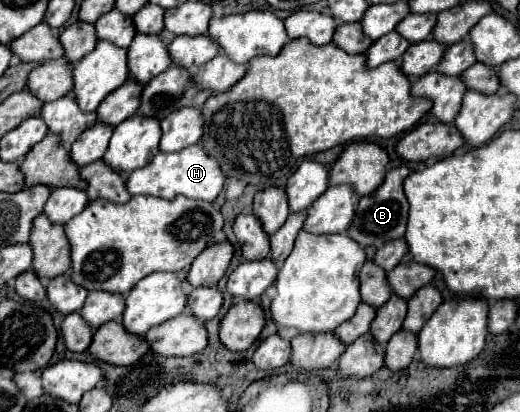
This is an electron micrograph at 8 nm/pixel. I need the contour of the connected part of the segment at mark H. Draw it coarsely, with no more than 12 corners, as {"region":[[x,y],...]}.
{"region":[[200,144],[158,152],[130,194],[214,202],[224,172]]}

